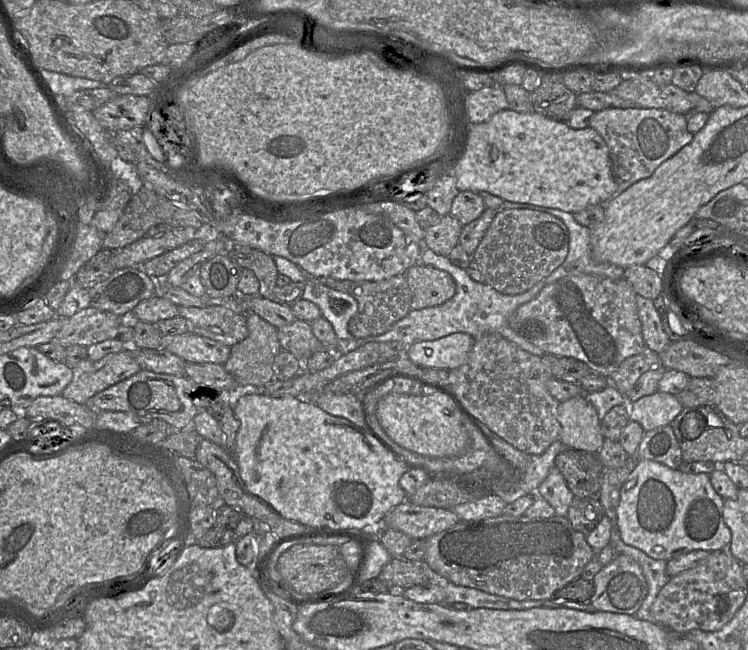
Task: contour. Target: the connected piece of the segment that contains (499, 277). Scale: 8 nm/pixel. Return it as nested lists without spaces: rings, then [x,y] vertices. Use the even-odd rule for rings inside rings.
[[[505,209],[498,211],[476,248],[473,258],[480,266],[485,283],[506,295],[522,294],[549,276],[565,260],[569,250],[569,231],[555,216],[533,209]]]

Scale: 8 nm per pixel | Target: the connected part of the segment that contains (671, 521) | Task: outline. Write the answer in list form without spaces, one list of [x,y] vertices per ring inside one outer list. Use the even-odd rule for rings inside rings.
[[[640,460],[629,475],[626,481],[623,483],[620,491],[620,502],[617,507],[617,525],[621,534],[621,537],[625,544],[634,546],[648,556],[656,560],[669,561],[670,559],[679,555],[694,551],[694,550],[706,550],[706,551],[721,551],[727,549],[731,542],[731,532],[726,526],[723,519],[723,503],[724,499],[713,489],[710,477],[706,473],[694,474],[692,472],[684,473],[679,469],[671,469],[666,465],[652,461],[652,460]]]

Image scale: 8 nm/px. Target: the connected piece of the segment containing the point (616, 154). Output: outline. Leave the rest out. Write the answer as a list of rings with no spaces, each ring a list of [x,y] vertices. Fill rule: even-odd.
[[[609,107],[594,113],[589,127],[598,132],[608,146],[612,173],[616,182],[615,195],[619,195],[634,183],[650,177],[660,164],[692,141],[694,135],[688,131],[687,121],[686,115],[657,108],[622,109]]]

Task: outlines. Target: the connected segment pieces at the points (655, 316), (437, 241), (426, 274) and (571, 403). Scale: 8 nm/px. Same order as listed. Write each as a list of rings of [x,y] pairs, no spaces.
[[[637,294],[636,302],[645,344],[653,352],[660,354],[672,343],[662,327],[660,315],[653,300]]]
[[[451,214],[442,216],[440,220],[425,229],[425,241],[431,250],[439,255],[447,256],[458,244],[463,225]]]
[[[416,264],[405,276],[412,293],[411,309],[438,306],[455,295],[456,283],[452,276],[433,266]]]
[[[585,395],[560,402],[558,420],[561,424],[560,441],[566,449],[597,454],[603,445],[601,421],[595,407]]]

